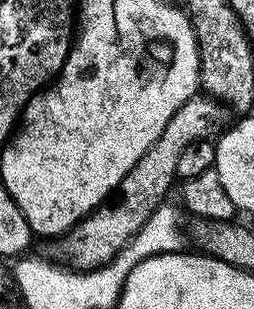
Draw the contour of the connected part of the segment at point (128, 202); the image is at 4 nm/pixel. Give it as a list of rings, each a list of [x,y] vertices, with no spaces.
[[[202,92],[185,100],[185,104],[173,112],[173,120],[165,124],[165,132],[153,140],[149,152],[145,152],[145,156],[141,156],[141,160],[137,160],[135,167],[121,180],[114,197],[102,202],[92,214],[86,214],[72,230],[54,239],[50,243],[50,253],[62,265],[73,270],[97,270],[113,261],[130,244],[131,238],[141,232],[155,209],[164,205],[166,198],[163,197],[179,178],[177,164],[185,148],[189,148],[189,144],[197,144],[197,140],[214,139],[222,134],[229,122],[226,113],[224,103],[208,98]]]

